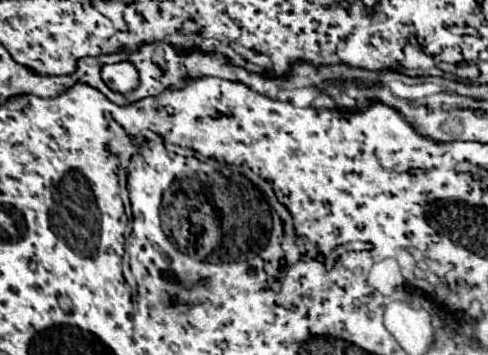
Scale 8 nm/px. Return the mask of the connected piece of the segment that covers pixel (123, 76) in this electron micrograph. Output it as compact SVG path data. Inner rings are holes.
M129 61L103 65L101 75L103 75L103 81L105 81L111 89L121 91L121 93L127 93L127 91L135 89L135 87L137 87L137 81L139 81L135 65L129 63Z

